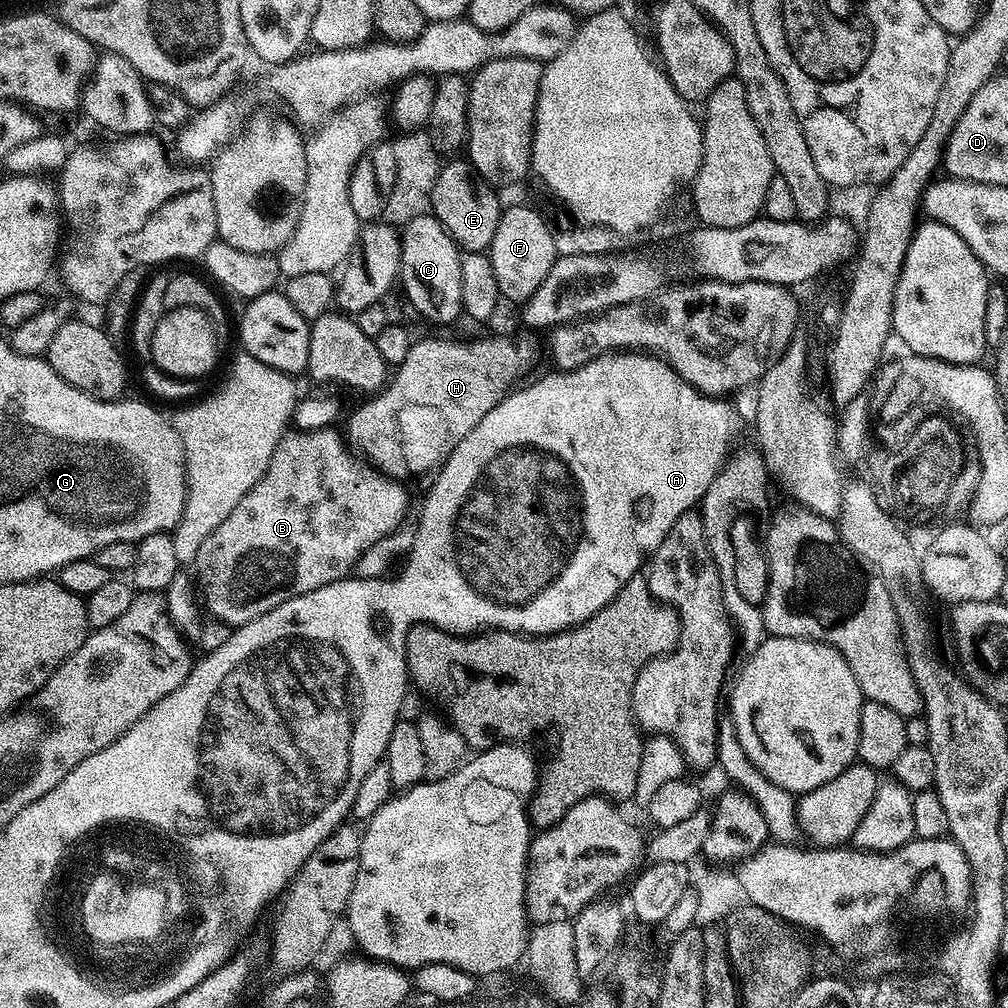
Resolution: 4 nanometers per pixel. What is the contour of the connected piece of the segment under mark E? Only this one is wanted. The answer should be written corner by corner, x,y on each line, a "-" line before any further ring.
452,158
443,165
434,183
431,204
431,215
450,234
450,238
465,252
487,253
494,242
494,234
498,231
498,218
502,211
502,203
496,197
497,189
485,182
474,170
474,166
464,158

